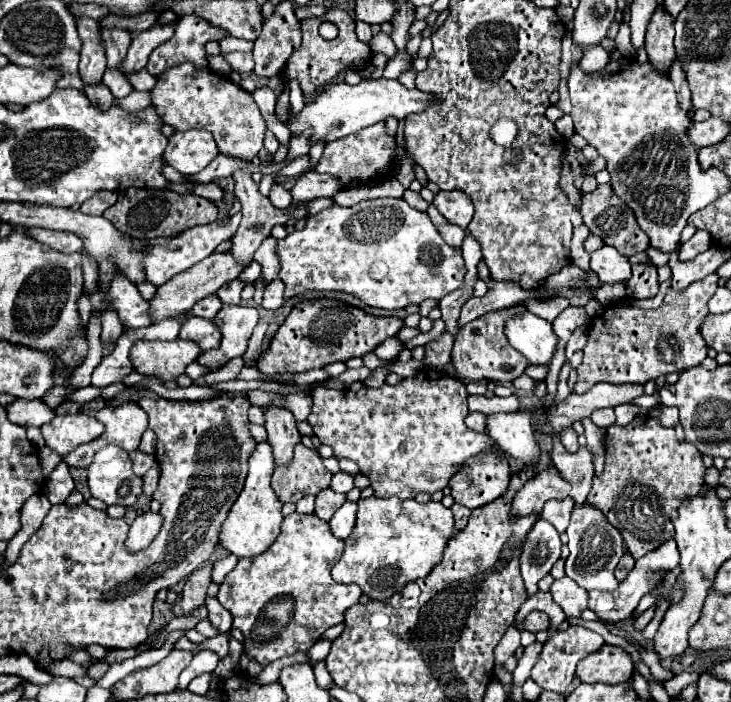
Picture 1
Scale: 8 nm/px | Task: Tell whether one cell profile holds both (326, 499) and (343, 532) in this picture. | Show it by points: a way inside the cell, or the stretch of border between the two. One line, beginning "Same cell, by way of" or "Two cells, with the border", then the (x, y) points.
Two cells, with the border (329, 523), (329, 520), (331, 520), (333, 514), (335, 514), (335, 512), (339, 508), (341, 508), (341, 506), (346, 501)

